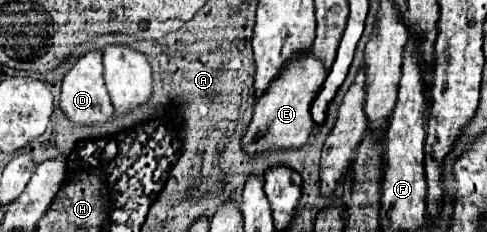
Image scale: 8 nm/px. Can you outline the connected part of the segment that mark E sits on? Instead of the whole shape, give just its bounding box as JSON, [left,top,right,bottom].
[242,53,326,157]

